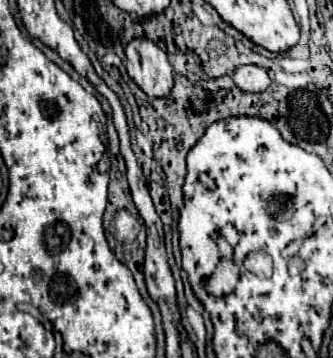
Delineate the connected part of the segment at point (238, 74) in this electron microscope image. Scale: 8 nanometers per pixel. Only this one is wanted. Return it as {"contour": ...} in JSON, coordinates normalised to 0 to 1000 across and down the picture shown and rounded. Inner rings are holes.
{"contour":[[[736,179],[706,190],[700,229],[736,257],[790,257],[808,240],[808,212],[790,190],[766,179]]]}

